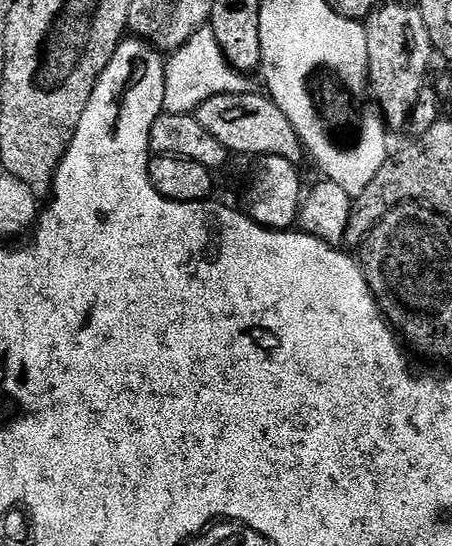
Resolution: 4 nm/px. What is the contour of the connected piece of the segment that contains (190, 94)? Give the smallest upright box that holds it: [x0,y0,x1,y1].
[164,28,252,114]

